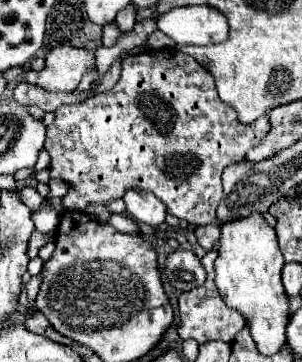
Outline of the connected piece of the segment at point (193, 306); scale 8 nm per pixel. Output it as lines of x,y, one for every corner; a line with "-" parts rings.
210,250
200,262
206,270
206,282
200,288
194,288
190,292
182,292
178,296
178,310
180,310
180,326
178,326
178,334
182,340
194,338
198,344
206,344
210,340
224,340
224,342
232,342
234,336
244,328
244,320
242,314
234,312
232,308
228,308
224,304
224,300
220,298
220,292
214,284
214,262
216,262
218,254
214,250

